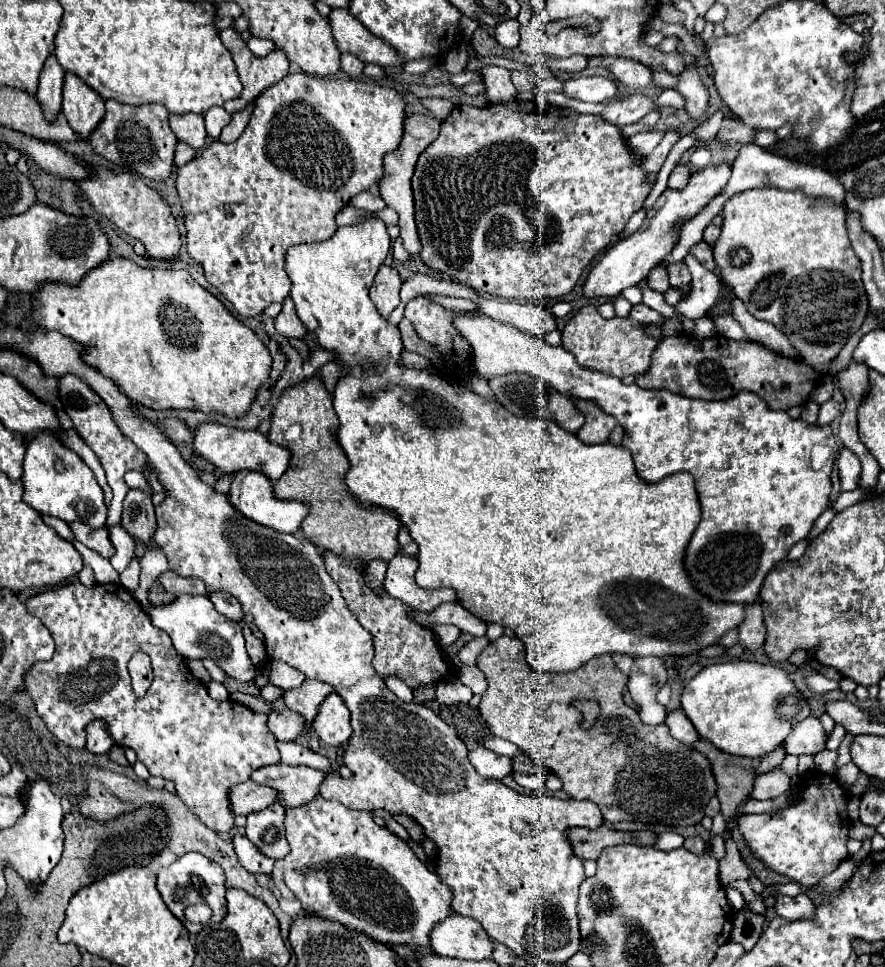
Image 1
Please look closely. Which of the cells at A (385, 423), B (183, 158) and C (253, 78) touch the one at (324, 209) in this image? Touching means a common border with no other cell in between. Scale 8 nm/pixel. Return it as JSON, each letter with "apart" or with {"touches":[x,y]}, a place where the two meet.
{"A":{"touches":[297,244]},"B":{"touches":[188,161]},"C":{"touches":[270,87]}}

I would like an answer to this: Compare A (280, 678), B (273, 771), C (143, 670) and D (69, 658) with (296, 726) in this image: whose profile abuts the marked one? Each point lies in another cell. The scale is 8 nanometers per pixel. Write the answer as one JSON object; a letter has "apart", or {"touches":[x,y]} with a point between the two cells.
{"A":"apart","B":"apart","C":"apart","D":{"touches":[269,730]}}

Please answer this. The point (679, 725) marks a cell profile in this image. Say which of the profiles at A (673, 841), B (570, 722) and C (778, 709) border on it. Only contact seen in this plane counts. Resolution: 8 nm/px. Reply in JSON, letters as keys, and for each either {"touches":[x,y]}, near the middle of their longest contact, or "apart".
{"A":"apart","B":{"touches":[675,737]},"C":{"touches":[690,721]}}

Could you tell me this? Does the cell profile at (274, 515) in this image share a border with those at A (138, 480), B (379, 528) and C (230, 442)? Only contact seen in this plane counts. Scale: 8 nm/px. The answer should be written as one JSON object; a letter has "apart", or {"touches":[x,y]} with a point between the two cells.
{"A":"apart","B":{"touches":[292,500]},"C":{"touches":[256,471]}}

